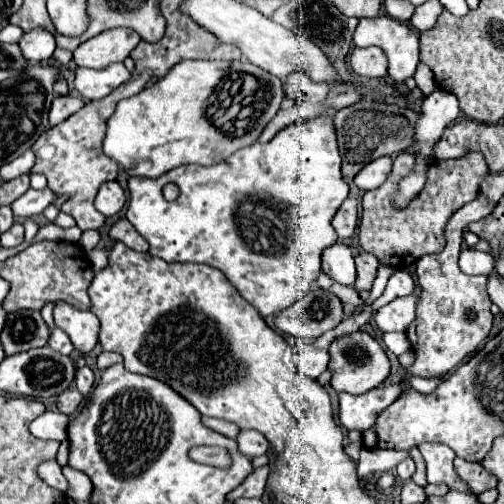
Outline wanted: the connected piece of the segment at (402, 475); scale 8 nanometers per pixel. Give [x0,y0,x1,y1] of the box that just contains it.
[396,459,416,485]

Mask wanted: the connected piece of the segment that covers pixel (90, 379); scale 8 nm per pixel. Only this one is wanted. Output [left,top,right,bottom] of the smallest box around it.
[76,367,94,395]

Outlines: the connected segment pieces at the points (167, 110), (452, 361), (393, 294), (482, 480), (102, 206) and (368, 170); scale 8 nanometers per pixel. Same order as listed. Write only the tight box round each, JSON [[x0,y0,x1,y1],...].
[[104,61,268,177],[408,195,494,377],[372,269,416,311],[454,457,496,495],[94,181,126,217],[354,157,394,191]]

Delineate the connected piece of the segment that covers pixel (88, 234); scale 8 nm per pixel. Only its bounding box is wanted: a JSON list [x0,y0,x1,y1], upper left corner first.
[78,231,100,253]

